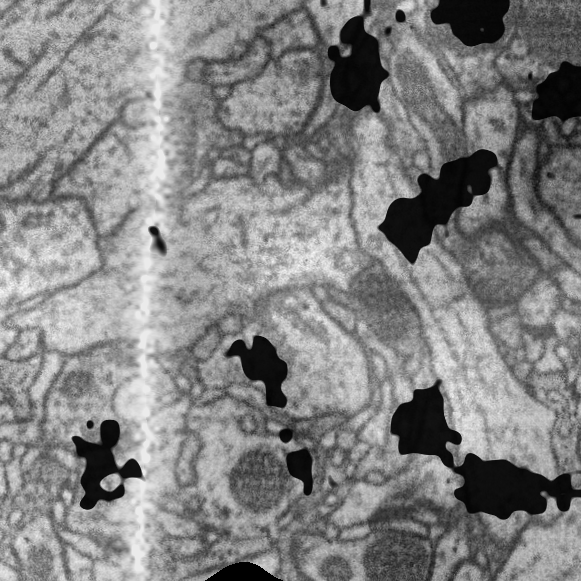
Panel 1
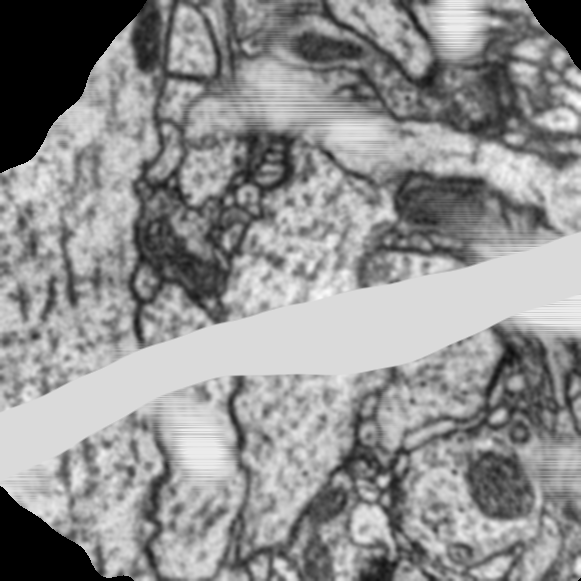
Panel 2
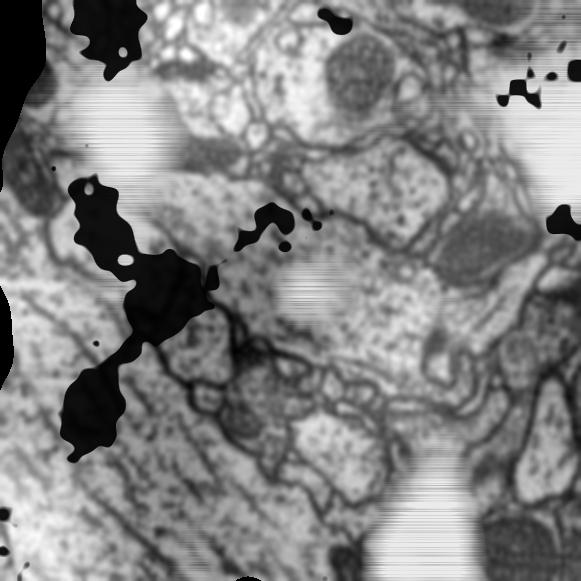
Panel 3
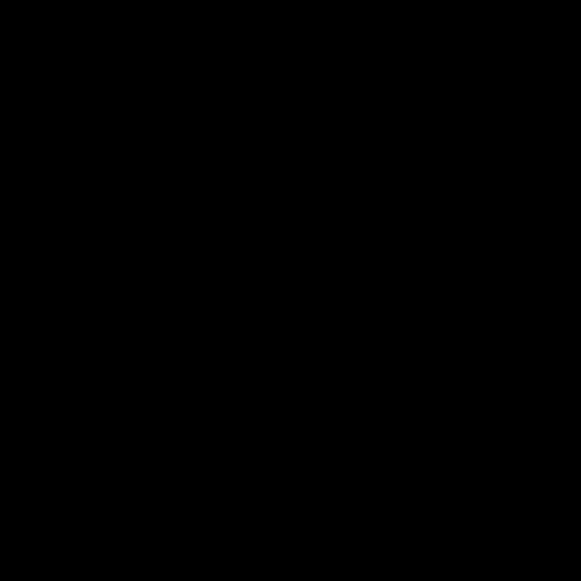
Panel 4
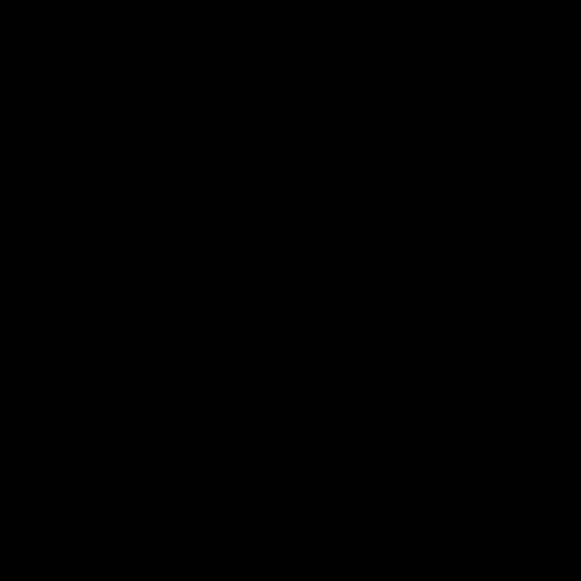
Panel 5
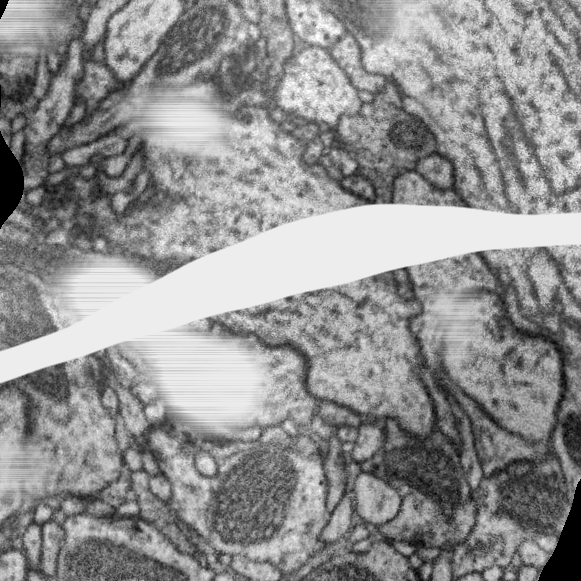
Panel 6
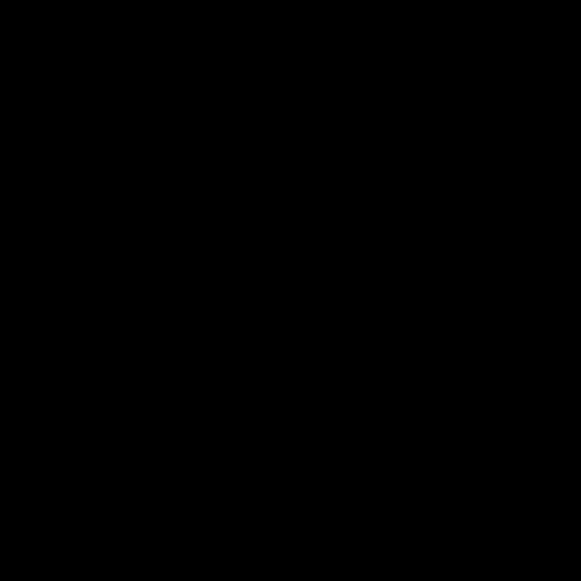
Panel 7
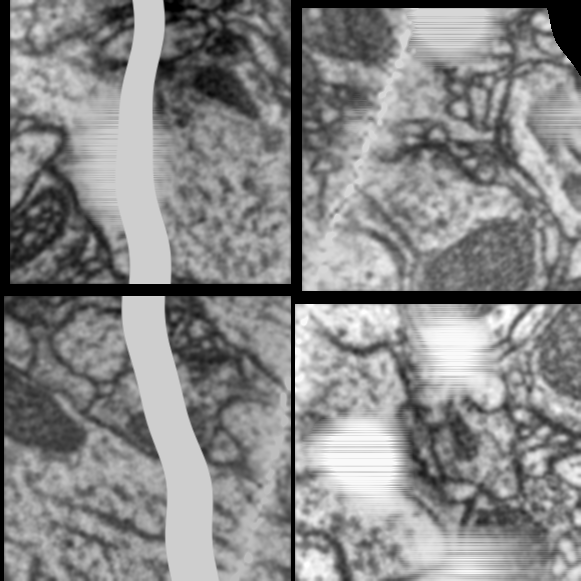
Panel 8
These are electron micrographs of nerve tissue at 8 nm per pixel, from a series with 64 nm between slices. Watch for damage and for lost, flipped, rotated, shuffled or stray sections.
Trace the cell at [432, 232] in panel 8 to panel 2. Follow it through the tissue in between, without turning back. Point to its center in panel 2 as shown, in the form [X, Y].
[485, 494]

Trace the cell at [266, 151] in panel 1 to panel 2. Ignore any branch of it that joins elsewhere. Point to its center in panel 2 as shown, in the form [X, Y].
[247, 195]

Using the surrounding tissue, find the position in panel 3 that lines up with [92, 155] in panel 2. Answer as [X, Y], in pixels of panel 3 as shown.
[245, 525]

